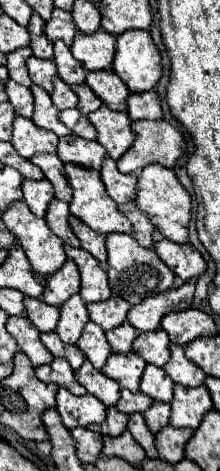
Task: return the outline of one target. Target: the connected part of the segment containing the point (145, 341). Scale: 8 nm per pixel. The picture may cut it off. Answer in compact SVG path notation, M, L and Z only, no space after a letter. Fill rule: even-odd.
M163 328L153 332L141 332L133 342L133 352L139 354L147 364L165 366L169 360L169 336Z

